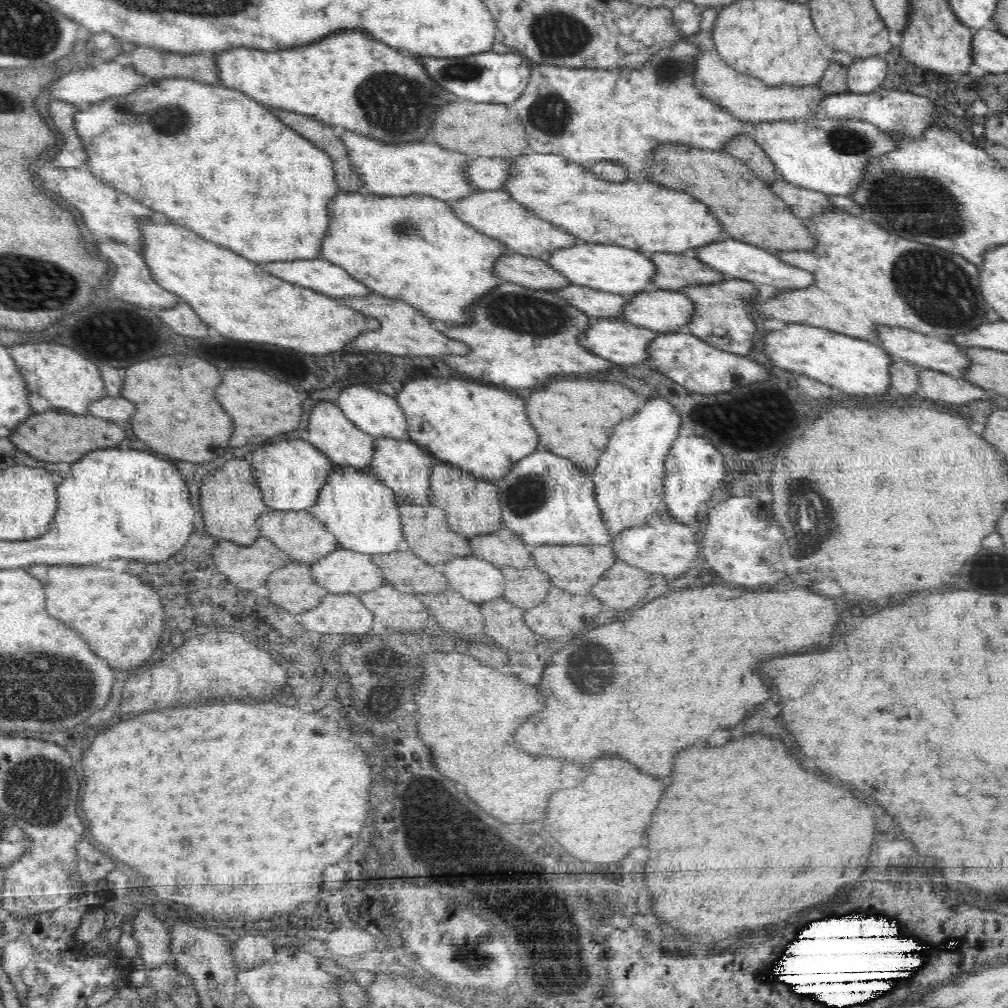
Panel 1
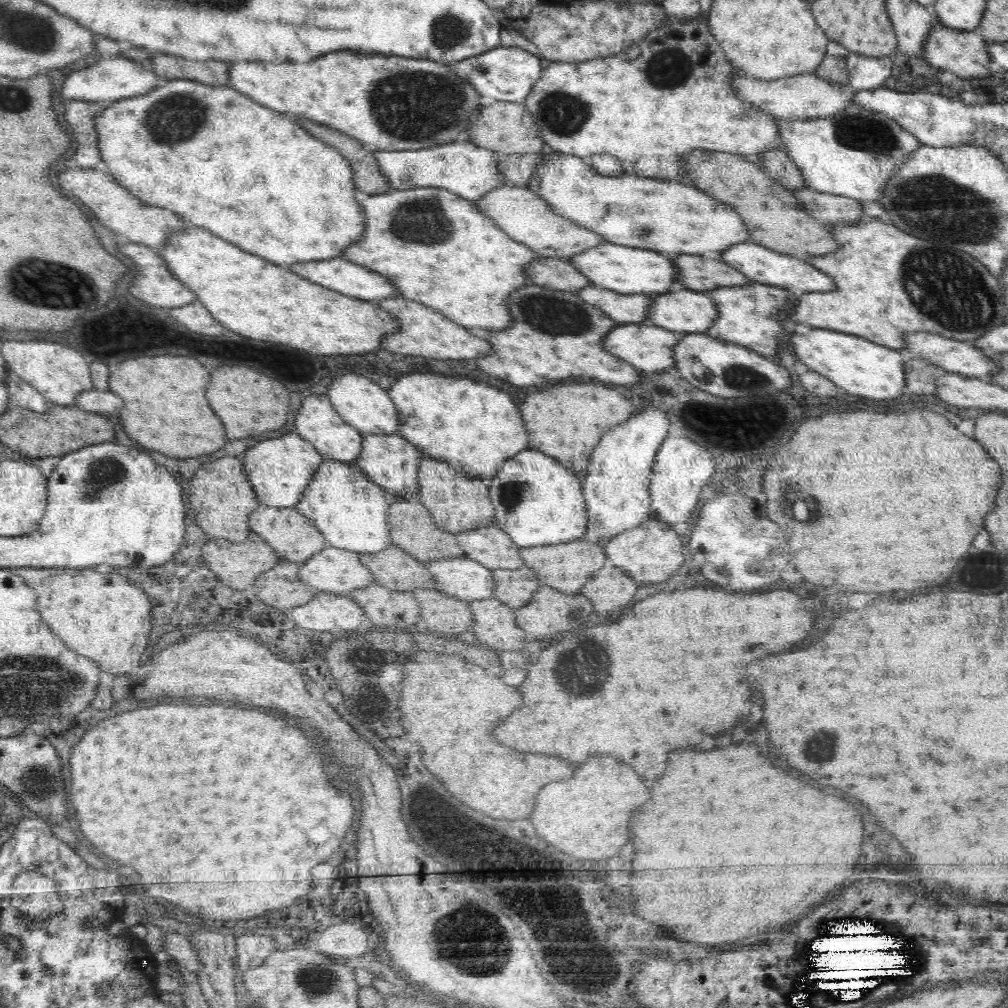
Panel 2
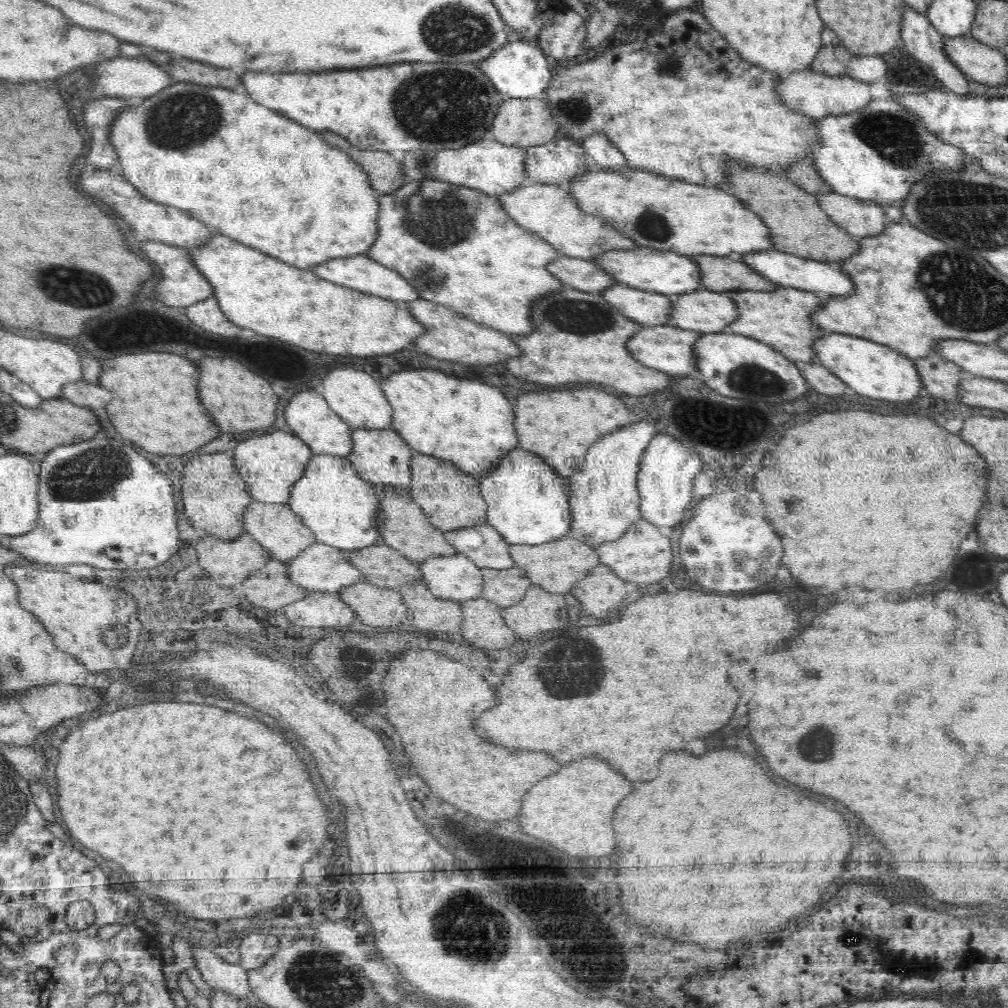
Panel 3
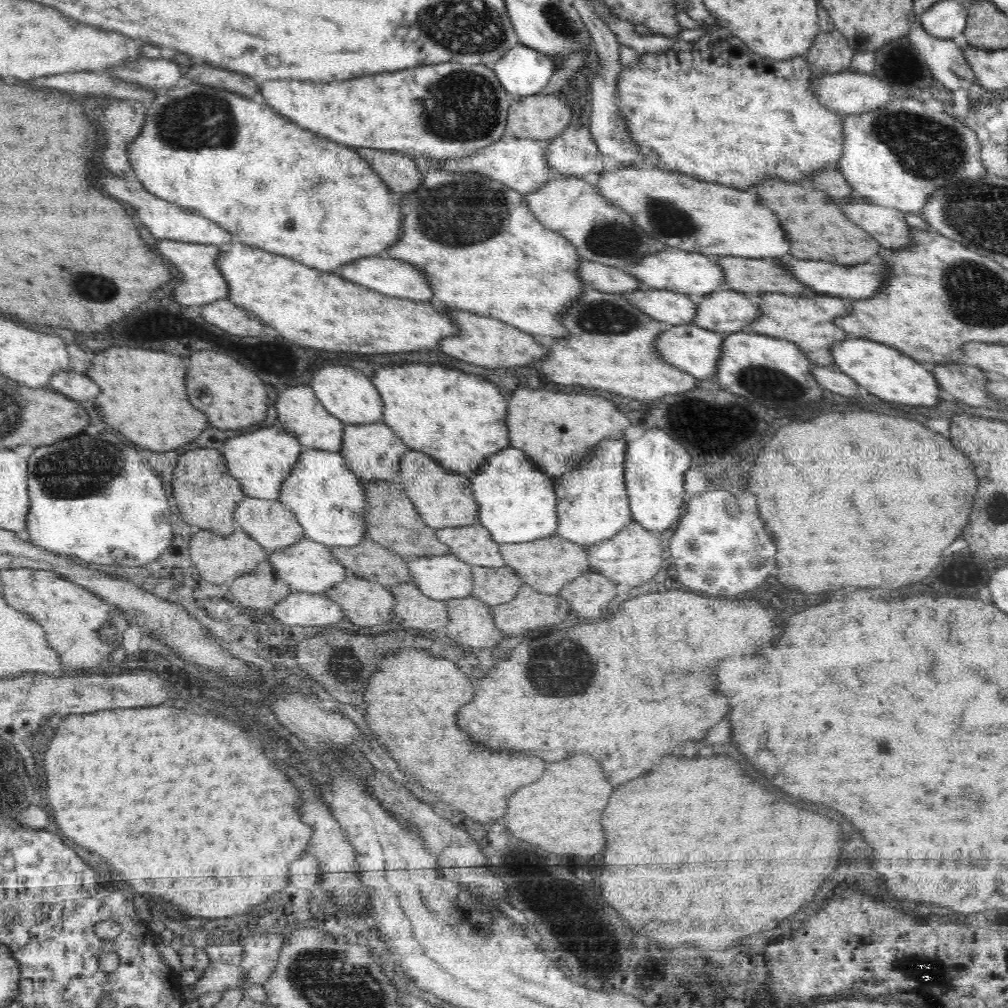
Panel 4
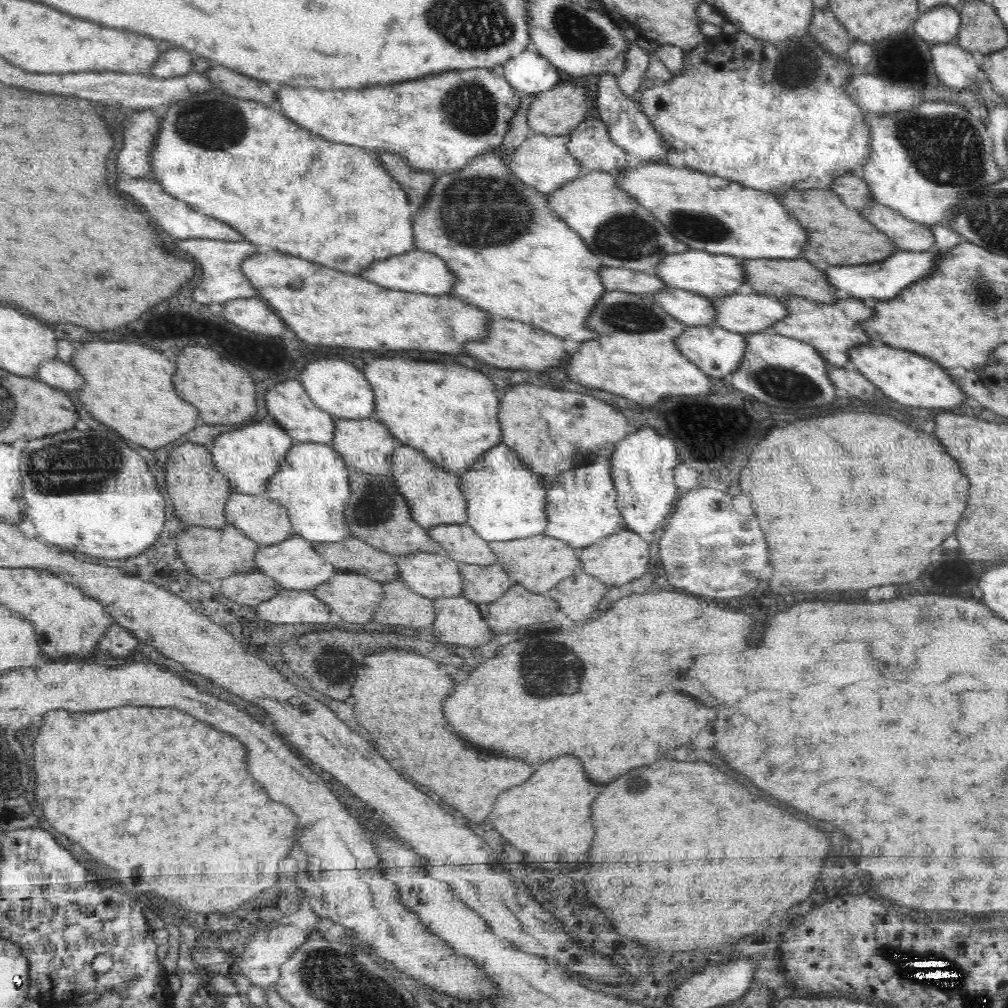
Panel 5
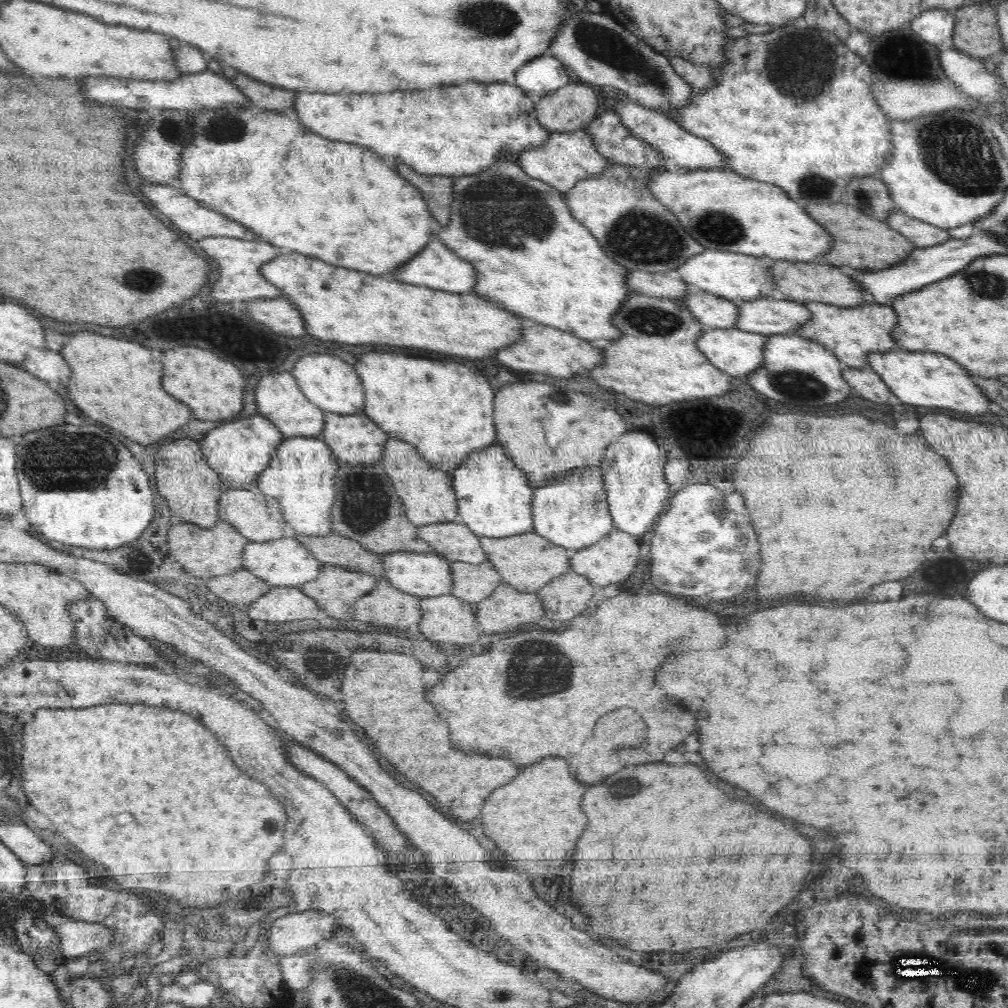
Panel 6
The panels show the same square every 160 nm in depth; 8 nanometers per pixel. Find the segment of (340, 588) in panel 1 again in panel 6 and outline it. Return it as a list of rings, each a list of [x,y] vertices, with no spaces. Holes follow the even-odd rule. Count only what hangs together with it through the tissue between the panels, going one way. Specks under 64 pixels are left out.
[[[284,537],[268,542],[250,541],[244,546],[242,561],[244,561],[244,568],[266,581],[272,587],[300,588],[307,582],[316,580],[320,574],[320,568],[324,565],[319,560],[316,560],[296,537]]]

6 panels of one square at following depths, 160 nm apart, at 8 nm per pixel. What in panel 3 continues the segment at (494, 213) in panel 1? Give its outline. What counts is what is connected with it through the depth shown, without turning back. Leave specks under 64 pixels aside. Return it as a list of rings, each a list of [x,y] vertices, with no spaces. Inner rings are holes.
[[[528,182],[499,195],[498,200],[516,224],[551,244],[560,256],[588,260],[602,255],[603,252],[638,248],[638,244],[606,224],[603,218],[584,214],[569,195],[565,185]]]

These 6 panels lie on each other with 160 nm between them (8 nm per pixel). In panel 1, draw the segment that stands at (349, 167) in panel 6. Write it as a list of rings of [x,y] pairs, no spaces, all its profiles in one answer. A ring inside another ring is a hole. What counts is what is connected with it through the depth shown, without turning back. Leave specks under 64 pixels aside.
[[[166,78],[166,80],[148,82],[148,86],[138,87],[138,90],[130,94],[113,96],[97,103],[82,105],[82,109],[75,116],[74,126],[78,136],[82,139],[83,149],[87,154],[85,164],[87,168],[90,168],[89,171],[106,184],[154,210],[158,218],[166,216],[170,222],[189,228],[208,242],[229,248],[236,254],[260,264],[319,258],[321,244],[328,230],[327,204],[331,203],[331,200],[340,193],[335,183],[333,160],[312,141],[286,126],[276,115],[272,116],[272,114],[268,106],[264,108],[258,101],[250,100],[248,95],[244,96],[238,90],[208,86],[202,82],[186,80],[186,78]]]

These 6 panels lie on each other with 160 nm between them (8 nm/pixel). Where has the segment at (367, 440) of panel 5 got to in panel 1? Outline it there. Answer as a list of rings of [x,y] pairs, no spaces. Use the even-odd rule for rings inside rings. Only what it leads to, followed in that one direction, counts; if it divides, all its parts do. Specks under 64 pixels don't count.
[[[377,437],[374,456],[367,465],[372,475],[392,489],[394,498],[400,504],[427,504],[430,490],[430,472],[436,460],[426,450],[421,449],[412,440],[396,440]]]

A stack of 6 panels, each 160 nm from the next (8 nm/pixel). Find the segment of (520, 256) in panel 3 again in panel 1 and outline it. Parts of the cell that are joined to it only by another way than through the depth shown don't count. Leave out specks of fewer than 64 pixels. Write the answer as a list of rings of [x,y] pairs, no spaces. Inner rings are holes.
[[[342,193],[327,204],[329,223],[324,235],[319,258],[337,264],[354,280],[360,281],[376,295],[400,299],[418,308],[430,319],[452,325],[468,320],[466,308],[476,299],[496,288],[501,282],[494,266],[499,256],[512,253],[499,240],[486,236],[460,220],[451,209],[451,202],[435,196],[380,196],[372,193]]]

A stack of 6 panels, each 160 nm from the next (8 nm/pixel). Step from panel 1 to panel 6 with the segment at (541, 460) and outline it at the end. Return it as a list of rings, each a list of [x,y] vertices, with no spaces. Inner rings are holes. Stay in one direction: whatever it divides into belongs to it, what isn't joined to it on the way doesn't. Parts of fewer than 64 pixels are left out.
[[[500,446],[472,452],[451,477],[454,478],[458,514],[477,537],[499,539],[534,531],[531,505],[534,487],[528,484],[528,476],[514,466]]]

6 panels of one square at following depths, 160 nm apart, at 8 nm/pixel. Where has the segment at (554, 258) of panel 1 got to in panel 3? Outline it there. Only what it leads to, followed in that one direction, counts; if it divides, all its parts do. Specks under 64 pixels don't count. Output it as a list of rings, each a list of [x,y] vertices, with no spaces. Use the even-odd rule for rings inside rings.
[[[652,248],[638,250],[615,250],[603,252],[590,259],[606,274],[613,276],[615,282],[643,291],[657,292],[675,297],[696,291],[700,288],[701,274],[692,257],[676,254],[676,252],[658,252]]]

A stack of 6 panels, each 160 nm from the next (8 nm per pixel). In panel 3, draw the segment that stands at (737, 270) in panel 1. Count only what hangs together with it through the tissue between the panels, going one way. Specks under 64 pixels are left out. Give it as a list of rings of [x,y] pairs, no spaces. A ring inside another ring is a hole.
[[[752,252],[752,254],[742,256],[740,259],[744,260],[754,272],[782,287],[794,288],[800,291],[812,291],[824,297],[826,297],[826,294],[848,296],[854,290],[852,280],[842,270],[830,268],[830,266],[826,266],[822,262],[816,262],[816,260],[804,260],[804,258],[798,258],[798,256],[784,254],[784,252]]]

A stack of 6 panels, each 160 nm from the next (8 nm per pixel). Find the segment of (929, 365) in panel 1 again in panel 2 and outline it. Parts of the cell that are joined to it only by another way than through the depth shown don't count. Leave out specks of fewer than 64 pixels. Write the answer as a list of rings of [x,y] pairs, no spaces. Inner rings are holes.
[[[912,332],[904,335],[906,350],[912,358],[924,358],[945,371],[967,377],[988,377],[1000,367],[972,342],[946,340],[936,334]]]

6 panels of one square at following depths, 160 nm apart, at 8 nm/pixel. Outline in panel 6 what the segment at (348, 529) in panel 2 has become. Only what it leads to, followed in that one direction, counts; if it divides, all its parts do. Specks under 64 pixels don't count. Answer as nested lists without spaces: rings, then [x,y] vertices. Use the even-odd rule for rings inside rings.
[[[320,437],[284,438],[276,448],[268,468],[260,472],[256,488],[280,503],[284,520],[297,534],[326,536],[332,533],[332,506],[336,498],[339,463],[331,448]]]

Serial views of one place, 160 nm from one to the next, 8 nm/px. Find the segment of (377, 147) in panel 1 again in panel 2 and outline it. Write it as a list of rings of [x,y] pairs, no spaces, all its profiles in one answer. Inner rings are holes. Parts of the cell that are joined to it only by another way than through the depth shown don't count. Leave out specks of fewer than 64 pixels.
[[[454,141],[416,150],[375,151],[373,155],[379,169],[386,175],[389,188],[394,190],[436,187],[449,190],[464,200],[477,201],[494,187],[505,184],[499,173],[501,155],[470,141]]]

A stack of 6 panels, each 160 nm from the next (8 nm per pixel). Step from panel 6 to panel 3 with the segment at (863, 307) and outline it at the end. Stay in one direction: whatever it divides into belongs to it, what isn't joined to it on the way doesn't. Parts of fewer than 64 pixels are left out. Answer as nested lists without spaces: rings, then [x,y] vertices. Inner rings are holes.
[[[782,287],[771,291],[732,291],[732,300],[738,309],[738,318],[731,322],[724,332],[750,336],[775,348],[782,356],[792,361],[812,363],[816,361],[815,352],[811,346],[815,340],[822,338],[828,332],[818,330],[812,324],[810,316],[824,304],[824,298],[812,291]]]

